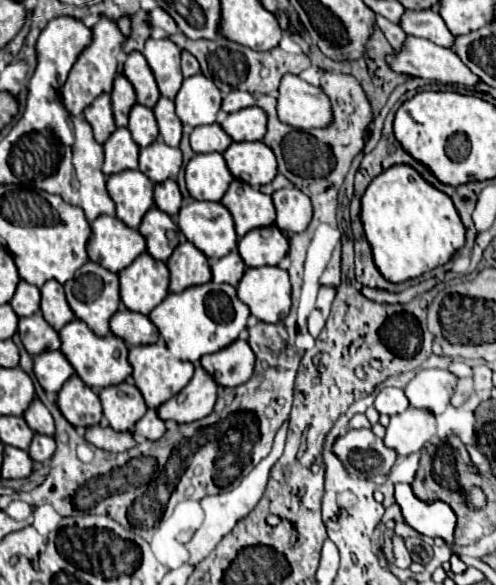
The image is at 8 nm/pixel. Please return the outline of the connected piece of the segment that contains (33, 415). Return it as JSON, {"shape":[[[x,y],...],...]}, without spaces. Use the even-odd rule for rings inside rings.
{"shape":[[[34,399],[32,405],[28,407],[28,411],[24,413],[24,419],[28,423],[28,427],[34,431],[34,433],[40,433],[40,435],[54,435],[54,419],[50,415],[50,411],[46,409],[46,405],[40,401],[40,399]]]}

